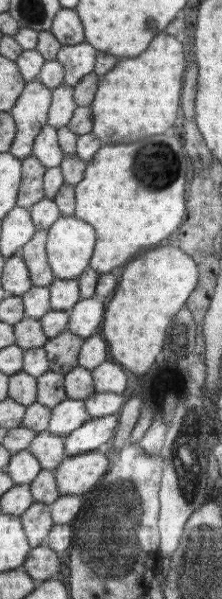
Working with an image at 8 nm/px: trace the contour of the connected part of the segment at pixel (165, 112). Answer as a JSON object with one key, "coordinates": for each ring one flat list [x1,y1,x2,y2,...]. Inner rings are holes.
{"coordinates":[[161,33,147,52,139,57,124,57,121,63,108,74,102,75,97,99,93,103,96,128,94,132,106,145,135,144,151,135,161,135,173,129,183,111,183,91,189,69,187,46,181,39,169,33]]}

